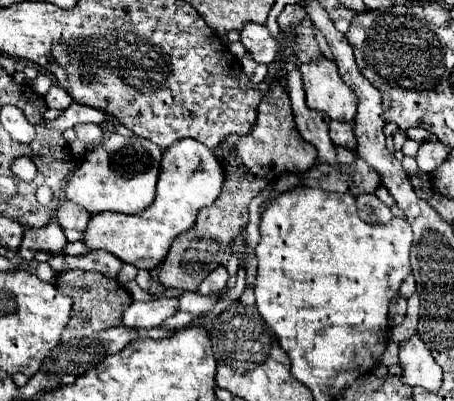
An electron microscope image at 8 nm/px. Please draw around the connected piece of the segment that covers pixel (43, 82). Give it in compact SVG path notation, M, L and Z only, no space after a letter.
M38 74L38 78L32 82L32 88L34 88L34 92L36 94L40 94L42 96L42 92L48 92L48 88L52 86L52 80L50 80L50 76L48 74Z

